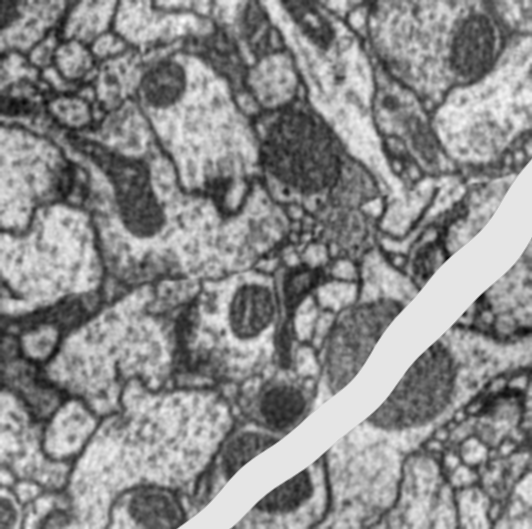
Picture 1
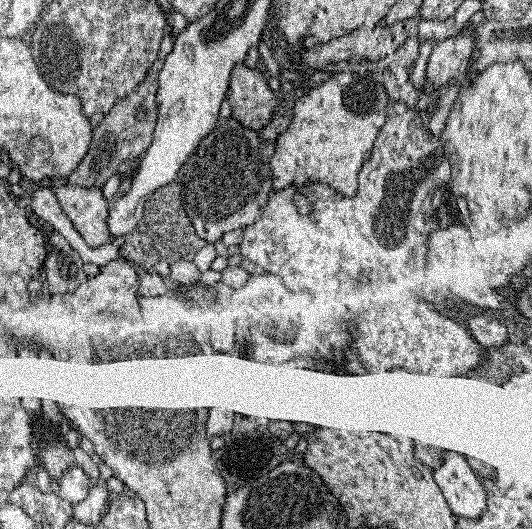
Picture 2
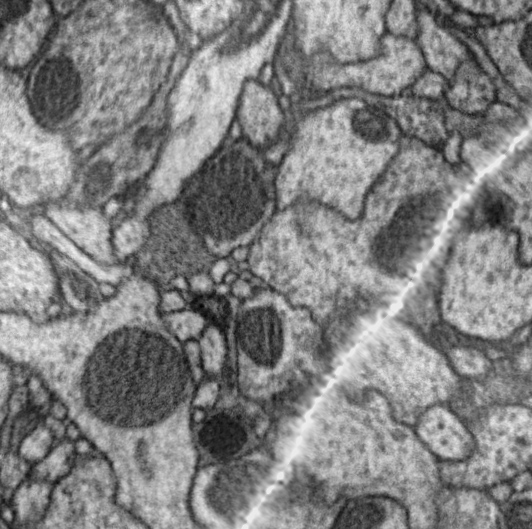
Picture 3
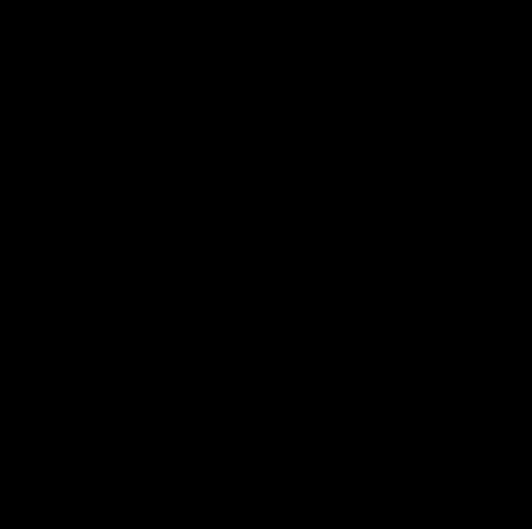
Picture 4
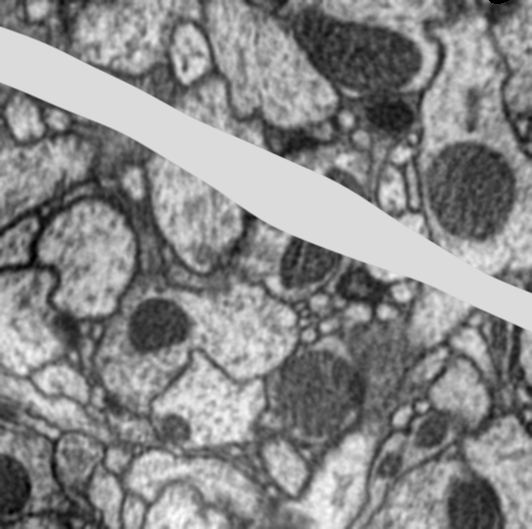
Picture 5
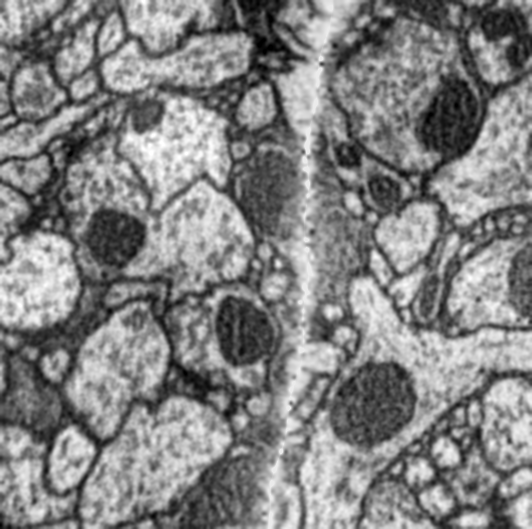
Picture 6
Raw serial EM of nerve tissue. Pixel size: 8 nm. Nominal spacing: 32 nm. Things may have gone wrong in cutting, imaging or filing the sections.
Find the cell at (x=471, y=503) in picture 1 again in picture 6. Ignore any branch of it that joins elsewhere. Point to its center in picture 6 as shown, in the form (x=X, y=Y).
(x=436, y=499)

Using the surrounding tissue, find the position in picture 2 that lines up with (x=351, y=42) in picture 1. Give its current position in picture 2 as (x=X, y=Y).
(x=180, y=44)

